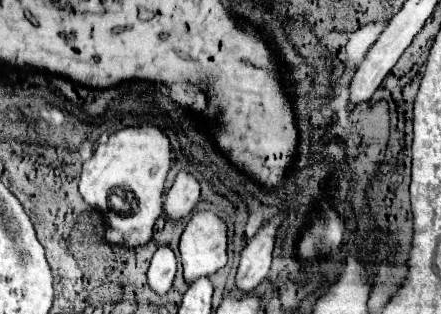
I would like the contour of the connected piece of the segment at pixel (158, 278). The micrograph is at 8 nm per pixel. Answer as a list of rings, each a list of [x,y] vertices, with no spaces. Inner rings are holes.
[[[161,245],[157,249],[157,253],[153,255],[151,267],[147,271],[147,279],[149,279],[149,287],[163,295],[171,289],[173,279],[175,279],[175,271],[177,271],[177,259],[175,253],[169,245]]]

